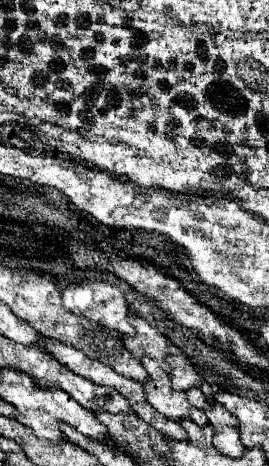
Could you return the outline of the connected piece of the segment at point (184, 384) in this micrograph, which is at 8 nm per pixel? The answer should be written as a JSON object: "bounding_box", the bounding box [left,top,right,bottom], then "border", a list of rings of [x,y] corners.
{"bounding_box":[166,354,216,402],"border":[[[174,354],[174,356],[170,356],[168,360],[166,360],[170,366],[172,366],[172,374],[170,374],[170,378],[172,378],[172,386],[176,388],[176,390],[190,390],[190,388],[194,388],[194,386],[198,386],[202,392],[204,392],[204,396],[208,398],[208,402],[216,402],[214,400],[214,390],[212,390],[212,386],[204,380],[204,376],[194,368],[194,364],[190,362],[190,358],[186,358],[184,354]]]}

